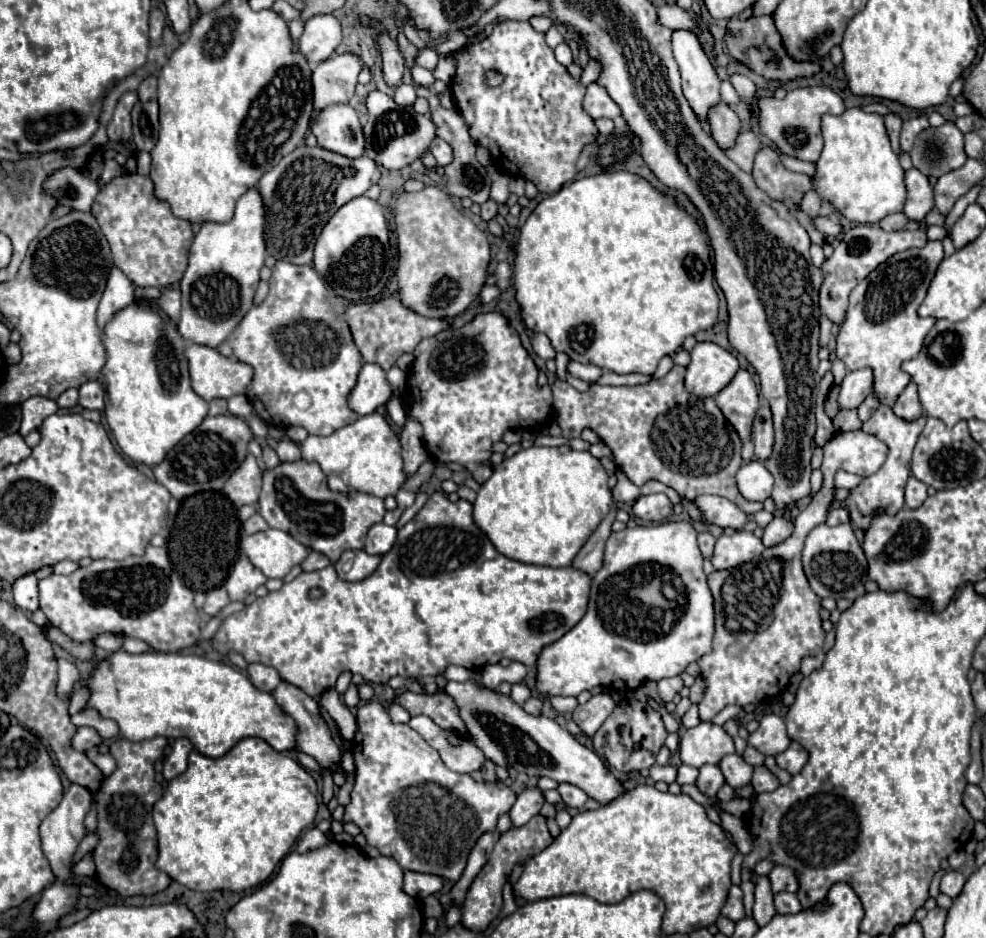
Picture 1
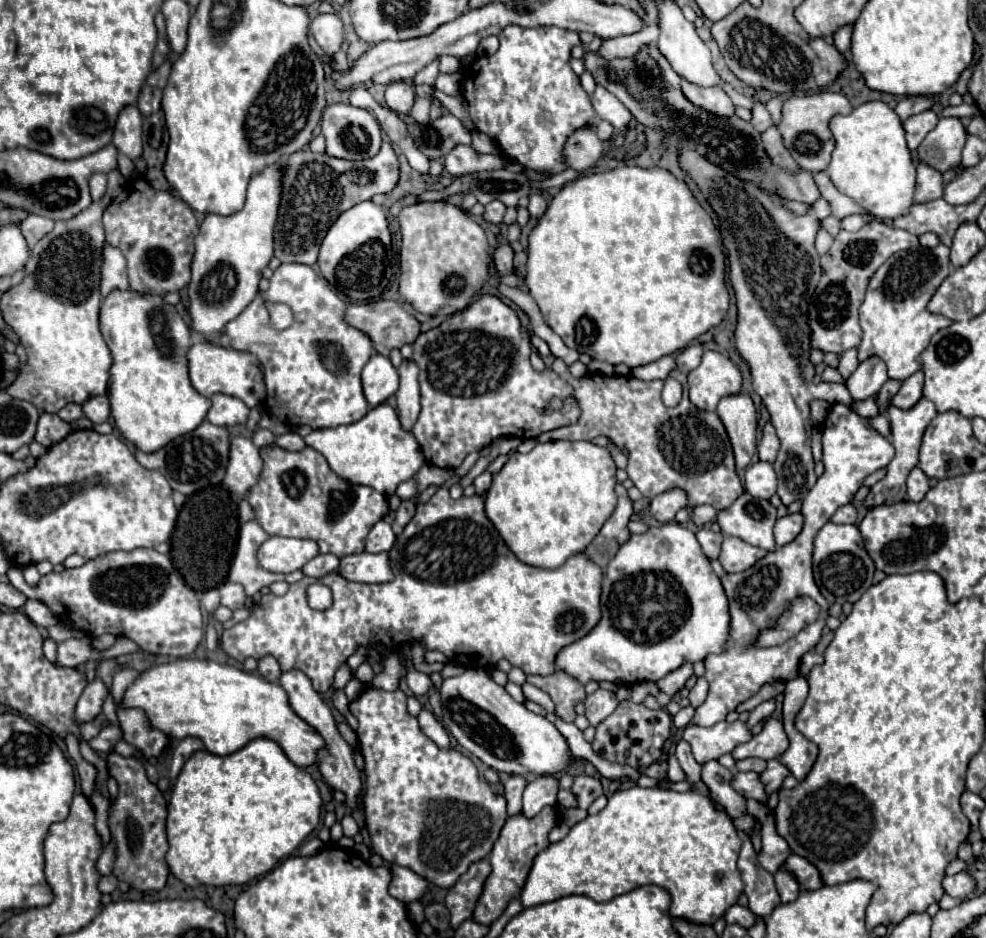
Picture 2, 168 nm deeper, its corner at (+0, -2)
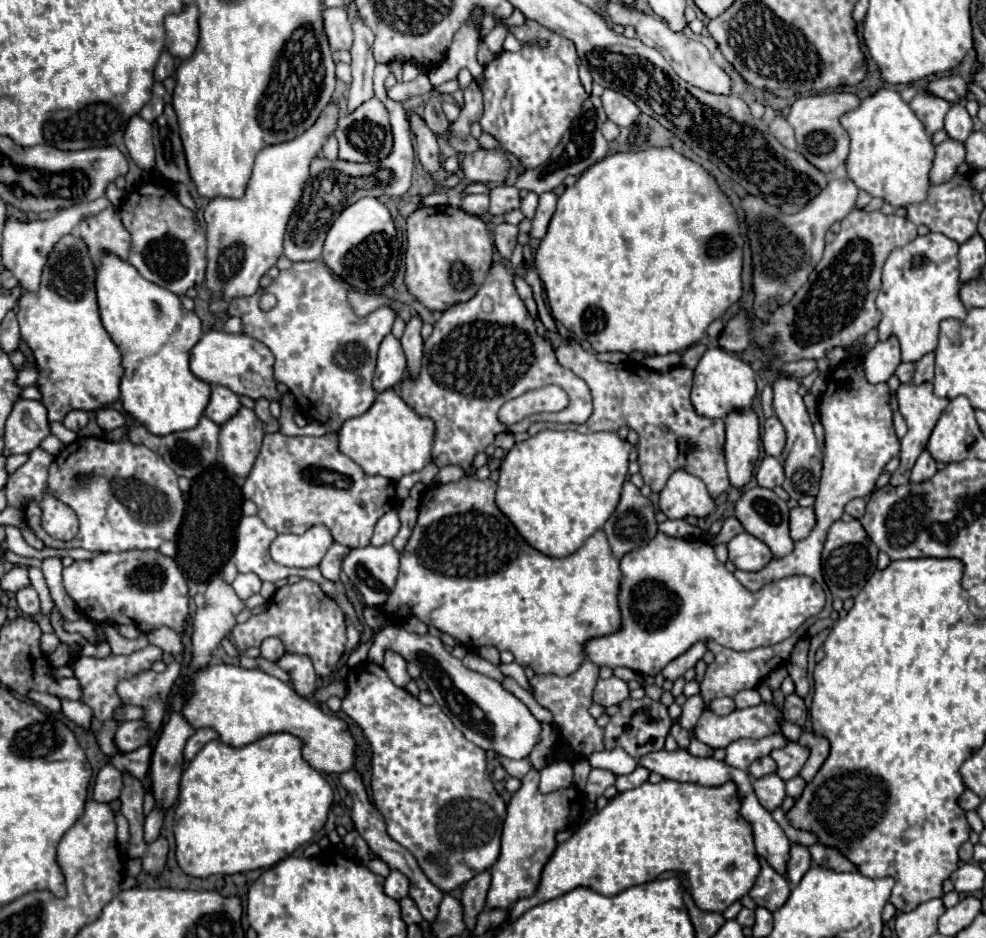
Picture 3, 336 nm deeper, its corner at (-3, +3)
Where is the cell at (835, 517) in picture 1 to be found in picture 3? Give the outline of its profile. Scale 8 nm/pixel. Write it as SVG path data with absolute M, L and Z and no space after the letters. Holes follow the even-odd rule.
M854 498L846 504L846 514L850 514L852 518L862 518L866 510L866 500L864 498Z

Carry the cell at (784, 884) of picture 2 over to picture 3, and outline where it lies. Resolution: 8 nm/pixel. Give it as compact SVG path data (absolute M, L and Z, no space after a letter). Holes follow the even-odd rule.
M794 844L790 850L790 862L788 862L788 874L786 874L788 882L798 884L810 866L812 866L812 860L810 860L808 846Z

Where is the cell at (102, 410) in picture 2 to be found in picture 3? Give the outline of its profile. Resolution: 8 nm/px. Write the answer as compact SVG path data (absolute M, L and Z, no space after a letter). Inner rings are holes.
M102 408L102 410L98 410L96 420L98 420L98 426L102 430L106 430L106 432L114 430L114 428L122 428L126 424L124 416L118 410L114 410L114 408Z

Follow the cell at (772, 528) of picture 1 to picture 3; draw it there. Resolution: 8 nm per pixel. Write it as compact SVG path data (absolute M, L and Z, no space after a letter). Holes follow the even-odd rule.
M792 508L790 510L790 536L792 540L806 538L816 524L816 514L812 508Z

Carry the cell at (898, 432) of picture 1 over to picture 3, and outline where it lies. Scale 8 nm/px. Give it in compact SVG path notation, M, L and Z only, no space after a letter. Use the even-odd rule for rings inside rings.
M926 382L926 384L900 384L900 388L896 390L896 398L898 398L898 406L900 406L900 414L904 416L906 424L908 424L908 434L900 440L902 442L902 450L900 450L900 468L892 474L892 480L890 484L892 486L900 486L900 484L906 484L910 480L910 466L914 466L916 458L920 456L920 452L926 448L928 444L928 438L942 414L942 410L948 406L950 400L946 398L938 398L934 396L932 392L932 382Z

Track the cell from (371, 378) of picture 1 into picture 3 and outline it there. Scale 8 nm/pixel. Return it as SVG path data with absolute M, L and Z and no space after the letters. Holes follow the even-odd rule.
M386 334L378 350L378 366L374 374L374 390L384 392L402 382L406 374L406 356L402 352L400 340Z

